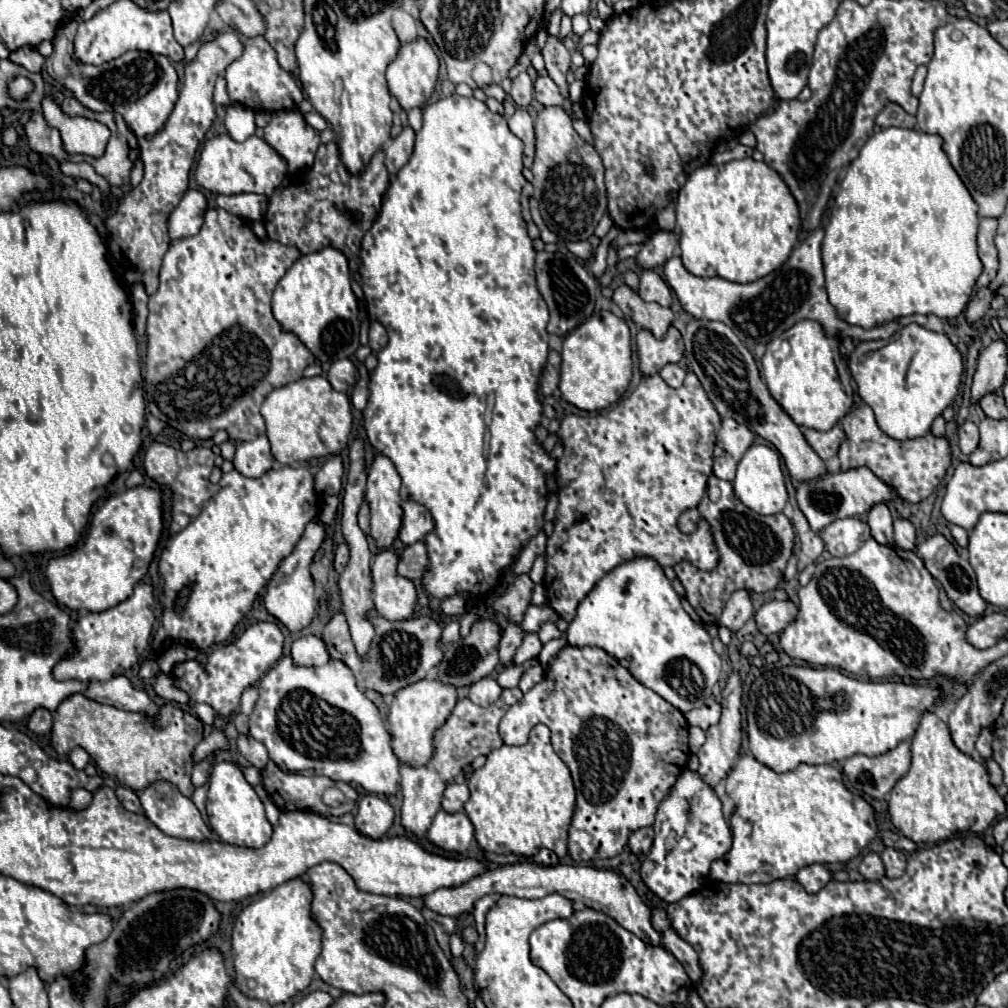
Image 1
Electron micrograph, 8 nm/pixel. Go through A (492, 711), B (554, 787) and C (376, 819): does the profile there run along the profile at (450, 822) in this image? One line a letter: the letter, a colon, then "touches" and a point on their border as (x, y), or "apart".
A: touches (431, 822)
B: touches (471, 824)
C: apart

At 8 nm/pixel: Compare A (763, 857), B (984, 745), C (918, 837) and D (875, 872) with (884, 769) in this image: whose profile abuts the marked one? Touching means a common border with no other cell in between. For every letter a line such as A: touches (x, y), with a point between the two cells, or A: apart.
A: touches (852, 792)
B: apart
C: touches (905, 771)
D: apart

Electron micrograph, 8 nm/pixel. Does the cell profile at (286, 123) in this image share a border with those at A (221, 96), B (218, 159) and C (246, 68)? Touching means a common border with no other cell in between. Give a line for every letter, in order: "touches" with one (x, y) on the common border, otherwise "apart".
A: apart
B: touches (276, 153)
C: touches (285, 109)

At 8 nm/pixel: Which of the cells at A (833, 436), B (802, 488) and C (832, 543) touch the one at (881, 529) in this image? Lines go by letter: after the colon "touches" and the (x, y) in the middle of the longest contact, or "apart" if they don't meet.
A: apart
B: touches (873, 505)
C: touches (869, 526)

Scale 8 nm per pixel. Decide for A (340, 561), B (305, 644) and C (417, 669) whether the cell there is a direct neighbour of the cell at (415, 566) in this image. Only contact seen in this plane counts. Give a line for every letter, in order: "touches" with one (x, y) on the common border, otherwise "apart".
A: apart
B: apart
C: apart

